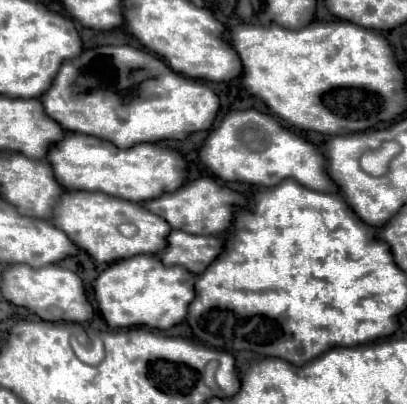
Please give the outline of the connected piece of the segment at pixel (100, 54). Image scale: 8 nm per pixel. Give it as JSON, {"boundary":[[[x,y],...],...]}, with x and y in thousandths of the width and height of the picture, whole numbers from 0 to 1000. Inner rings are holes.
{"boundary":[[[241,114],[206,124],[192,144],[152,158],[128,213],[98,238],[108,277],[162,327],[197,327],[280,351],[290,366],[319,366],[344,351],[442,347],[467,327],[511,322],[541,267],[536,238],[496,203],[428,178],[388,139],[329,114]]]}

